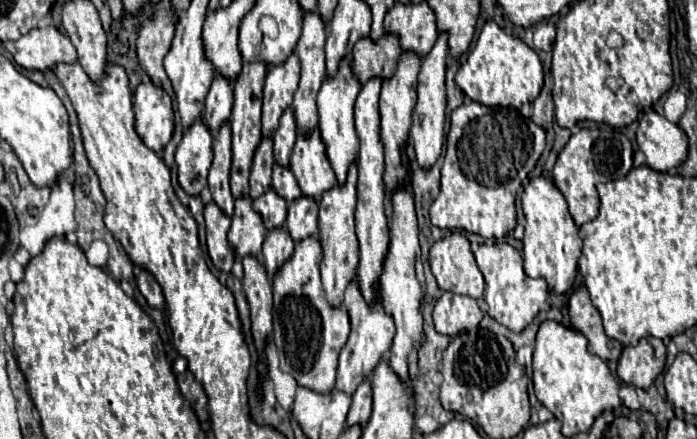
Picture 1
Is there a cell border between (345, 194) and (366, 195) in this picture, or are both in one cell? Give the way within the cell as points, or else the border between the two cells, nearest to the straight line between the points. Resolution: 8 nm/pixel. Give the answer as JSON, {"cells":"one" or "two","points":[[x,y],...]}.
{"cells":"two","points":[[355,162],[358,168],[358,182],[354,219],[356,235],[360,246],[356,275]]}

